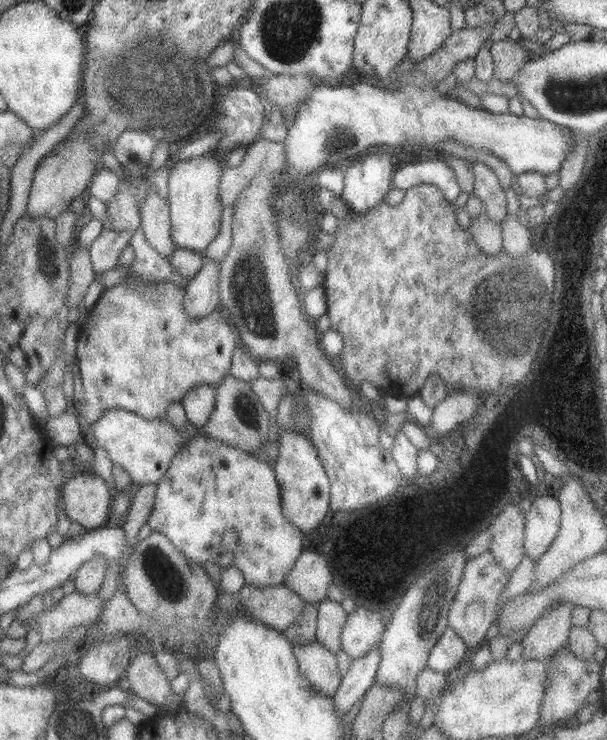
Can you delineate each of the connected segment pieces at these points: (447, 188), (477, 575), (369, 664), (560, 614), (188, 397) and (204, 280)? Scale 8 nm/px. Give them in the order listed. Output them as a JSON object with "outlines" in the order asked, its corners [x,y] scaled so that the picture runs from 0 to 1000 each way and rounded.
{"outlines":[[[[722,214],[664,222],[647,232],[643,245],[644,254],[664,258],[689,249],[708,249],[728,259],[738,274],[750,272],[758,259],[743,226]]],[[[804,743],[783,754],[768,755],[753,800],[736,826],[736,843],[766,869],[769,881],[784,880],[794,870],[799,854],[815,838],[815,820],[822,820],[822,804],[829,801],[835,782],[839,776],[822,768]]],[[[621,870],[608,882],[582,891],[558,927],[547,938],[549,957],[558,969],[575,968],[601,934],[614,924],[624,899]]],[[[911,815],[881,836],[855,862],[862,892],[903,891],[932,870],[942,820],[937,815]]],[[[329,520],[308,530],[297,541],[306,570],[321,576],[334,576],[351,555],[351,522]]],[[[334,349],[329,365],[308,381],[303,386],[305,400],[300,414],[305,423],[316,431],[326,432],[334,427],[343,427],[356,416],[361,416],[359,403],[359,369],[362,365],[362,355]]]]}

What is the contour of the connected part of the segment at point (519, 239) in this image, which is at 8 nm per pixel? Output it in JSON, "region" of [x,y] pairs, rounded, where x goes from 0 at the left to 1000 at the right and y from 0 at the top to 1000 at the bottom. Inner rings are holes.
{"region":[[[835,289],[825,297],[824,319],[827,320],[827,341],[839,347],[865,347],[878,335],[873,311],[855,300],[850,291]]]}

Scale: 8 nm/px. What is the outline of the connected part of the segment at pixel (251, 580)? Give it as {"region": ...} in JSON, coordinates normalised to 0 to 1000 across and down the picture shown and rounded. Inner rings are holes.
{"region":[[[348,593],[313,596],[298,614],[285,616],[255,659],[241,708],[250,719],[273,724],[282,738],[318,762],[333,765],[338,759],[351,759],[364,770],[386,765],[397,773],[404,791],[433,795],[463,791],[463,784],[498,745],[498,720],[463,692],[460,658],[448,628],[392,605]],[[374,714],[389,720],[387,738],[381,743],[367,743],[364,738],[364,722]]]}

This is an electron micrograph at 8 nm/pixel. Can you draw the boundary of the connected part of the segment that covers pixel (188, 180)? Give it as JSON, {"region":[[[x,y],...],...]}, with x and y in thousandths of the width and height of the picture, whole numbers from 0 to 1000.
{"region":[[[351,207],[331,208],[308,216],[278,220],[275,234],[275,276],[280,327],[331,346],[357,318],[367,276],[361,273],[361,239],[367,227]]]}

